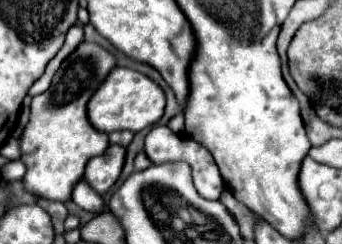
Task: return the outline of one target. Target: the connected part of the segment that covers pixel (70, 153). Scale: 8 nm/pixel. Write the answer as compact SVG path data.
M82 42L58 68L52 86L32 98L30 122L20 136L20 160L26 166L22 178L24 190L50 202L72 200L74 186L82 180L84 166L90 158L104 154L108 134L98 132L86 118L86 102L114 68L114 56L98 44Z

